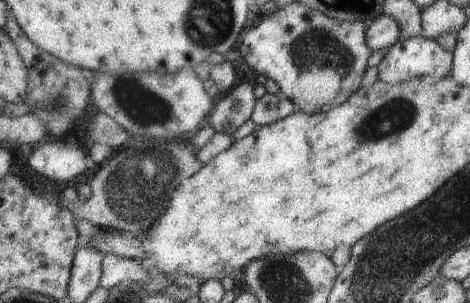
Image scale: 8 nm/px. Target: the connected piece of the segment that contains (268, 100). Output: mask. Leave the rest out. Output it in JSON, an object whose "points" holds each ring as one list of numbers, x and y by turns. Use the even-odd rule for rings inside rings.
{"points":[[265,93,259,99,252,115,252,120,259,126,274,124,292,113,300,111,297,104,293,100,283,94]]}

